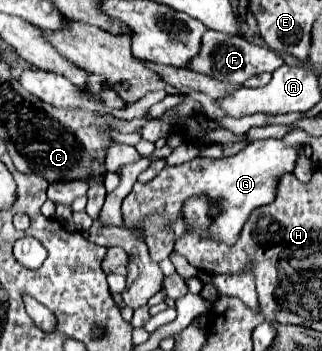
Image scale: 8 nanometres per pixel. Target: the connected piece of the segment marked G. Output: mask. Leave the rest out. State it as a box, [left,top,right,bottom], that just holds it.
[122,140,300,262]

